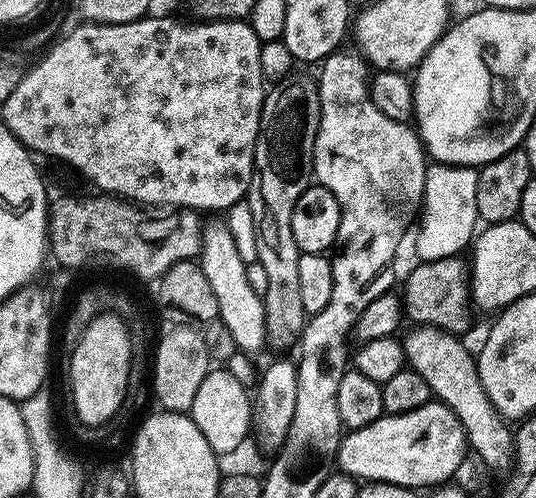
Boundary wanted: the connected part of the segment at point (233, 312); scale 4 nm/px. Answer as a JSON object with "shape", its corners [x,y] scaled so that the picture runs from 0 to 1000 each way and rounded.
{"shape":[[[409,442],[379,454],[379,480],[368,524],[382,546],[382,562],[390,562],[390,578],[397,578],[397,594],[405,594],[407,645],[416,647],[427,667],[435,667],[440,697],[459,707],[487,701],[500,685],[491,602],[472,586],[472,578],[465,578],[461,528],[450,522],[442,490],[435,490],[435,474],[422,444]]]}

